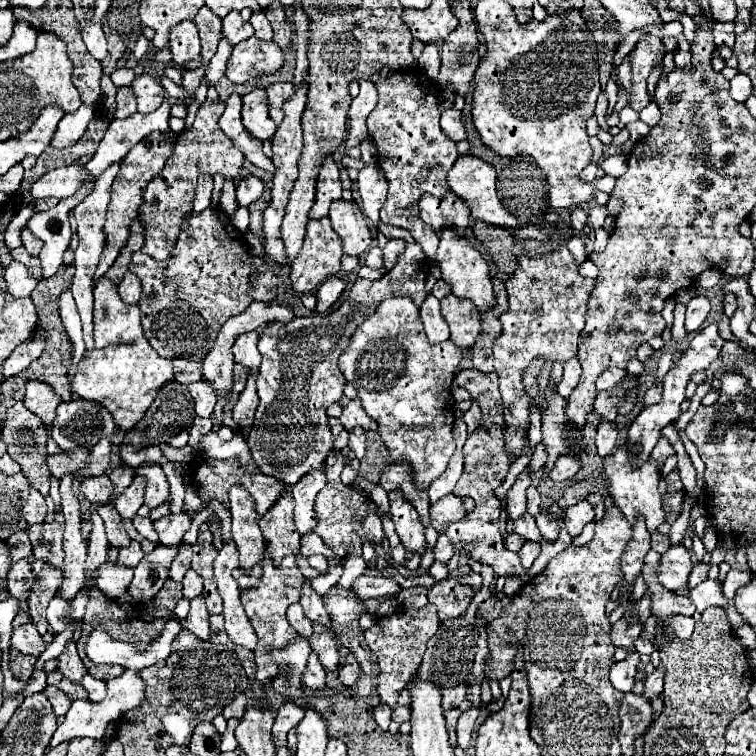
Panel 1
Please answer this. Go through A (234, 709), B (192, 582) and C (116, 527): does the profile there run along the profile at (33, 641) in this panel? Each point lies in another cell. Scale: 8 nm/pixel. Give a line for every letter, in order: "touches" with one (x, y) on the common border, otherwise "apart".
A: apart
B: apart
C: apart

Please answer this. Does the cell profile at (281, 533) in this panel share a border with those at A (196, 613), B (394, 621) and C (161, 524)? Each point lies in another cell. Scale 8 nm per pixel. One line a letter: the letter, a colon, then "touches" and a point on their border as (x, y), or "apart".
A: apart
B: apart
C: apart

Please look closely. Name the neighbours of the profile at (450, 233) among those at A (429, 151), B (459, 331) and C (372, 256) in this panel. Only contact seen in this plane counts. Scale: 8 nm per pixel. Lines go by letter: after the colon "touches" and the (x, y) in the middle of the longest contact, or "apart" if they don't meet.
A: touches (438, 244)
B: touches (468, 300)
C: apart

